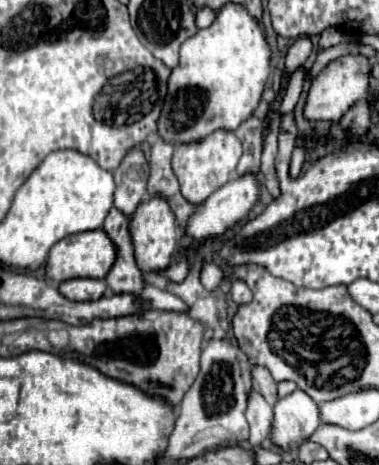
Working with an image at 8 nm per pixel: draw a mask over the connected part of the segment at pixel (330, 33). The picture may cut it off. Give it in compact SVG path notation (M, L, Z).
M328 28L320 34L320 40L318 40L318 52L324 50L324 48L330 48L330 46L336 46L338 42L342 42L342 32L338 28Z

